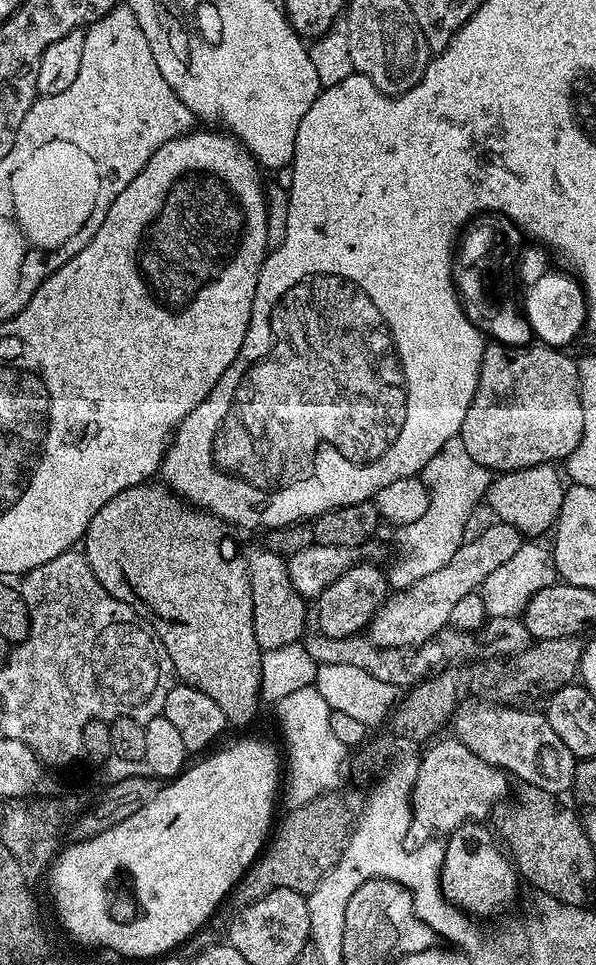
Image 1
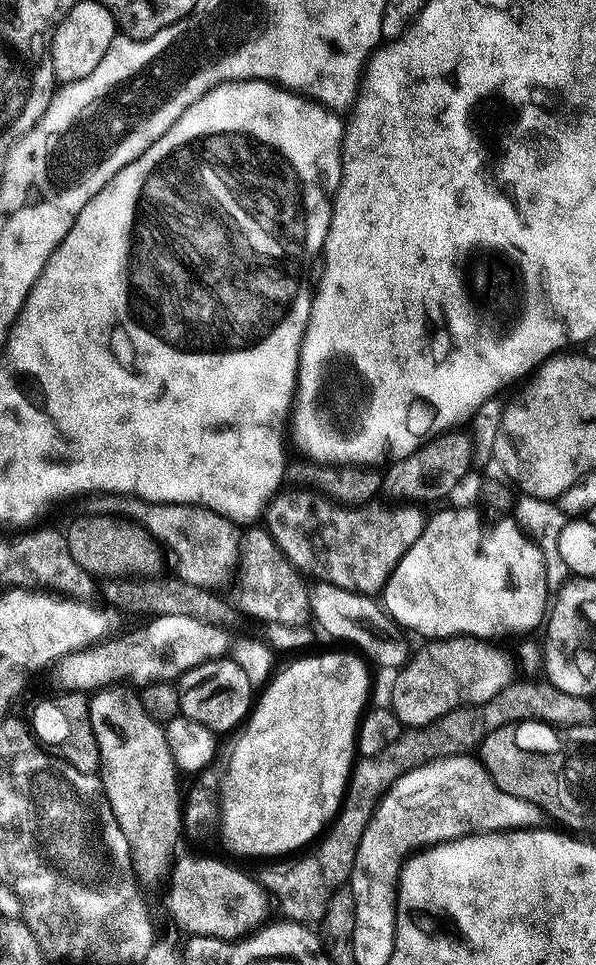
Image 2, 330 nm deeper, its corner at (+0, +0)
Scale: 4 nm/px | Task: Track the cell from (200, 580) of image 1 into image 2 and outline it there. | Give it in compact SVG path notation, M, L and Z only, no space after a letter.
M112 514L80 516L66 529L68 554L74 564L89 577L148 578L160 564L162 549L147 530L127 519Z

